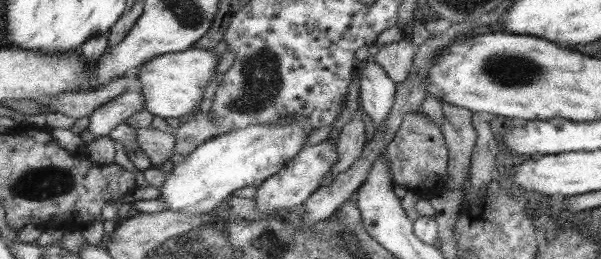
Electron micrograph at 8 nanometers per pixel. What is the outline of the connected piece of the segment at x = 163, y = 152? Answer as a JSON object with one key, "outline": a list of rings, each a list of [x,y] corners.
{"outline":[[[135,128],[135,145],[150,159],[151,167],[165,170],[170,157],[175,153],[173,132],[162,132],[154,128]]]}

